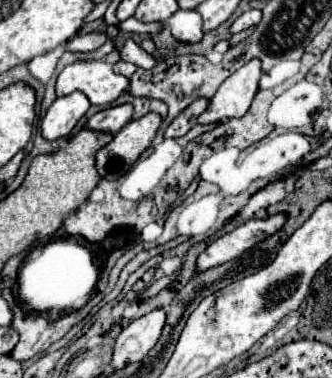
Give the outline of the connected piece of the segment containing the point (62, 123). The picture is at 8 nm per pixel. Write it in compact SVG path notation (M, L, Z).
M73 92L69 96L57 98L41 122L43 138L57 140L57 138L69 136L69 132L83 118L83 114L89 110L89 106L91 106L91 102L83 92Z

